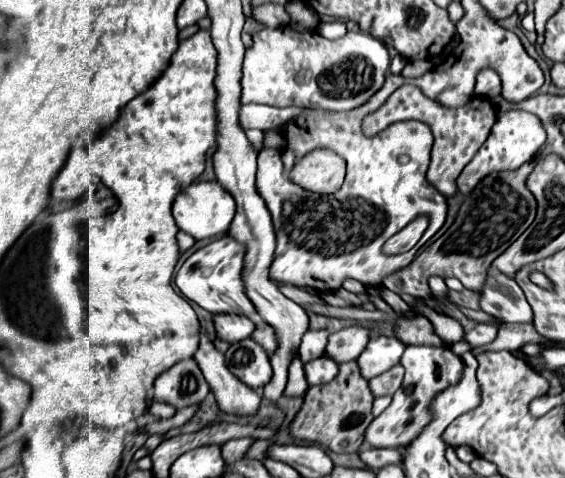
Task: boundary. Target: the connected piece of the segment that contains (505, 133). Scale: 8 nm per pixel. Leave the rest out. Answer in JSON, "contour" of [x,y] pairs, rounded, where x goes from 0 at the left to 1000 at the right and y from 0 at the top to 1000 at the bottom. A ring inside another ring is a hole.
{"contour":[[[912,230],[883,238],[880,255],[876,255],[876,268],[869,268],[869,285],[858,293],[855,310],[848,310],[844,326],[812,364],[812,377],[809,377],[812,402],[827,410],[848,385],[848,377],[858,372],[862,364],[880,360],[880,356],[912,356],[912,351],[919,351],[922,343],[936,339],[958,314],[961,297],[965,297],[965,272],[954,259],[954,247],[947,247],[943,238],[912,234]]]}

